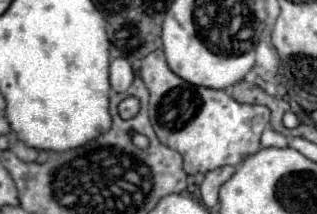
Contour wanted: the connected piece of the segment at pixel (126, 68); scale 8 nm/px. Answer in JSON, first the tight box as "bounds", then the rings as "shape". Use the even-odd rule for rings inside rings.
{"bounds":[110,58,134,92],"shape":[[[116,58],[110,62],[110,86],[114,92],[126,92],[134,80],[134,72],[124,58]]]}

